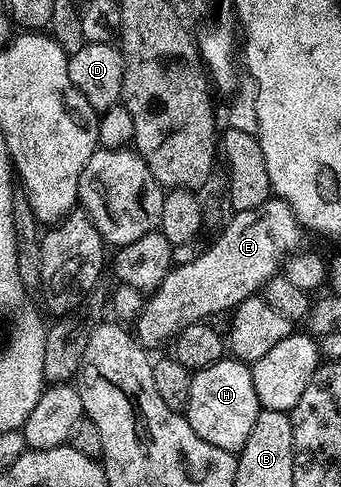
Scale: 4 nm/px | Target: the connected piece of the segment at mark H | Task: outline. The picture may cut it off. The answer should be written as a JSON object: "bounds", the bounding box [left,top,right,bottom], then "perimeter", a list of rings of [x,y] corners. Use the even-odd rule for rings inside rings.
{"bounds":[185,356,260,455],"perimeter":[[[224,356],[216,364],[192,373],[192,388],[188,388],[185,416],[192,432],[200,436],[200,440],[208,440],[208,444],[216,444],[216,448],[224,448],[237,455],[244,448],[248,436],[252,432],[252,424],[256,424],[256,416],[260,409],[253,387],[253,372],[247,363],[233,356]]]}

